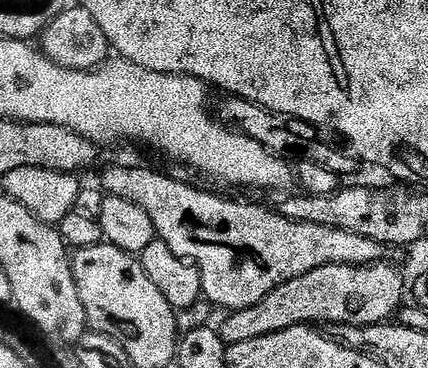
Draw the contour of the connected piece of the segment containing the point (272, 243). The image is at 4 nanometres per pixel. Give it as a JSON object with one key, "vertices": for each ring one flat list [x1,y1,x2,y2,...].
{"vertices":[[109,166,101,174,101,186,106,195,139,204,151,216,155,224,157,238,171,248,180,258,192,260,201,273,201,293,210,298,225,312,251,308,259,304,276,286,295,280,315,268,331,264,340,266,368,266,382,257,382,243,372,242,355,232,331,228,323,224,296,222,284,218,276,209,264,210,261,206,252,206,249,202,232,202,229,198,220,198,217,194,208,194,205,190,196,190,177,178,168,178,157,170,148,170,145,166]]}

